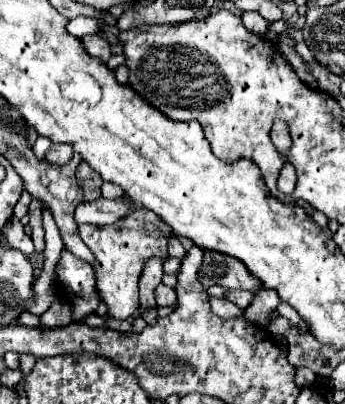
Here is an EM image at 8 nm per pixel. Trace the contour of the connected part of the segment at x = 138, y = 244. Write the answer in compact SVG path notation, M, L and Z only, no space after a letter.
M136 207L132 215L116 221L112 227L78 225L82 241L96 255L96 289L100 299L108 305L108 315L114 319L128 319L138 309L138 281L140 271L152 257L168 257L168 241L174 235L172 227L164 223L154 211Z

